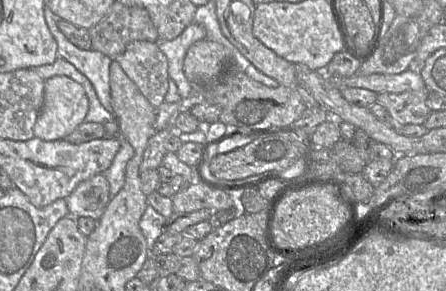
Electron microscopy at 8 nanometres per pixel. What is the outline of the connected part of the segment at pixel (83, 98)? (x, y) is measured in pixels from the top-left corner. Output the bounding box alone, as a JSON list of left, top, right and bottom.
[34,76,89,141]

